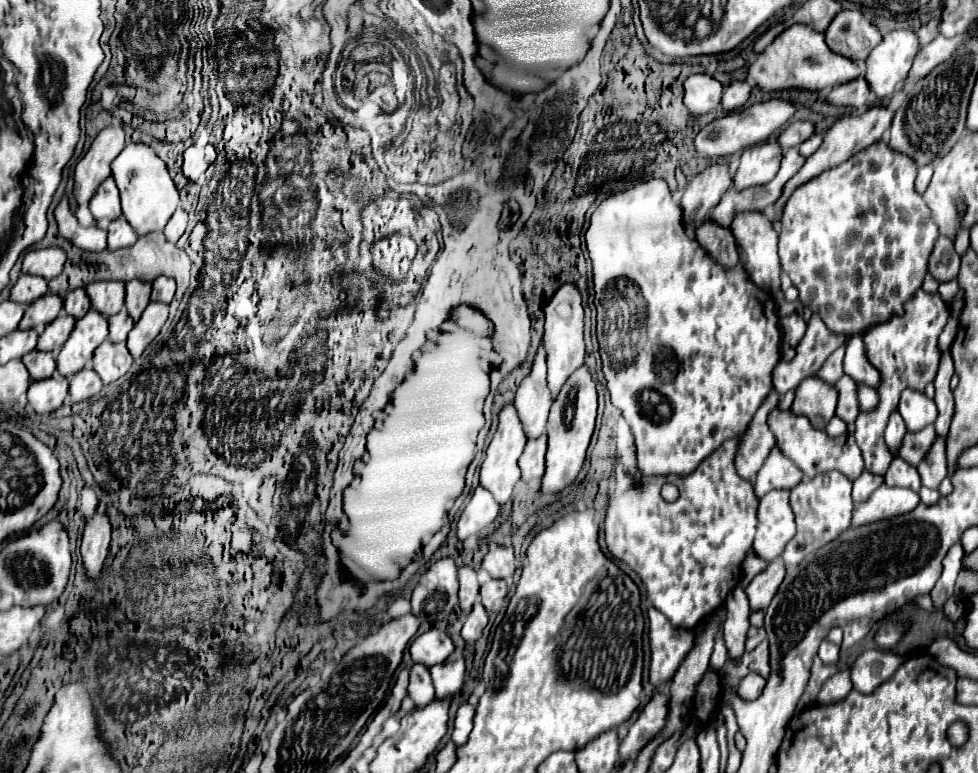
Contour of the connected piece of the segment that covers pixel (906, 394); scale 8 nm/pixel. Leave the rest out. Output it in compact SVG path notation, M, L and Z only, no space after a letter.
M904 389L898 403L898 413L902 415L908 431L920 431L922 427L934 423L938 409L932 399L928 399L924 393Z

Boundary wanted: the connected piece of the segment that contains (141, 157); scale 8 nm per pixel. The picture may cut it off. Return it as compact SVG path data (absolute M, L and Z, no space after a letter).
M128 143L112 161L112 175L120 189L122 213L138 235L162 231L178 207L178 191L168 175L166 163L144 143Z

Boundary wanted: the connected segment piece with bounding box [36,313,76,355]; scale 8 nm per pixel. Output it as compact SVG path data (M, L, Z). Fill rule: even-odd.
M60 313L52 323L48 323L48 327L44 327L42 335L38 337L38 351L48 351L52 355L58 355L62 345L66 343L66 339L70 337L72 329L74 329L76 319L72 315Z

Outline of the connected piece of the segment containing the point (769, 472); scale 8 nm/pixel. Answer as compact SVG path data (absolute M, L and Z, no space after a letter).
M774 447L756 475L754 495L760 499L772 489L792 489L800 481L802 481L802 471L788 457L784 457L778 447Z

